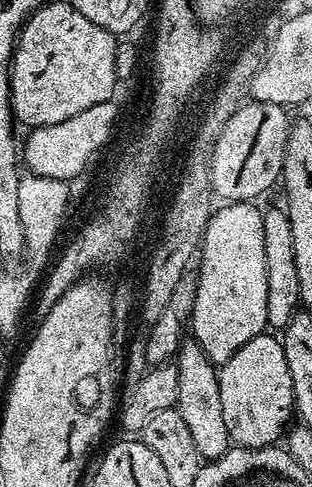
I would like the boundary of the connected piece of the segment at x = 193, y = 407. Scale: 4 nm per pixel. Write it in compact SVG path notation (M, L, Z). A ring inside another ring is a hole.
M187 339L179 347L177 364L179 366L177 408L181 419L185 419L185 423L189 426L199 456L204 462L216 461L233 445L229 427L225 427L225 411L221 408L221 387L216 362L209 360L205 351L194 339Z

